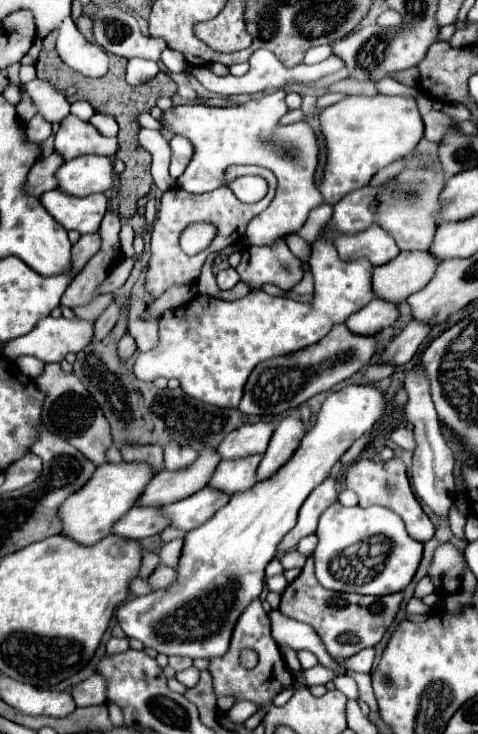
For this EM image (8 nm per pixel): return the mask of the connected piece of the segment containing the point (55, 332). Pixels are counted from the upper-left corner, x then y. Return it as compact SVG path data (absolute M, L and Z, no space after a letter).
M48 316L48 318L40 320L34 326L32 332L28 332L28 334L16 338L16 340L6 342L2 352L10 360L16 360L18 356L30 354L30 356L36 356L42 362L62 362L68 352L78 354L80 350L84 350L84 346L90 342L90 336L92 336L92 322L86 322L86 320L80 320L80 318L66 320L66 318L52 318L52 316Z

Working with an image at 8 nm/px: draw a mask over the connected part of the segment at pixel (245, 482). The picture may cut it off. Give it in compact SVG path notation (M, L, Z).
M254 454L250 458L240 458L232 462L220 462L218 468L214 470L208 486L224 492L224 494L234 494L238 490L248 490L248 486L254 486L258 482L256 478L256 468L260 464L260 454Z

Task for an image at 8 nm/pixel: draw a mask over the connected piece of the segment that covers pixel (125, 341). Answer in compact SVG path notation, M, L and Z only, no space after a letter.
M124 334L122 340L118 342L118 356L120 356L122 360L126 360L126 358L130 358L134 352L136 352L136 340L134 340L130 334Z

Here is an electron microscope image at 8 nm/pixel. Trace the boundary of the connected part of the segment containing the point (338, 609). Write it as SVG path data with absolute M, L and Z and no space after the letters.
M308 558L300 576L292 584L288 584L286 590L282 592L280 612L294 620L310 624L334 660L348 660L350 656L358 654L362 648L372 648L382 640L384 632L396 618L400 602L402 602L402 592L378 598L378 596L342 594L342 592L326 590L316 580L314 562L312 558Z

